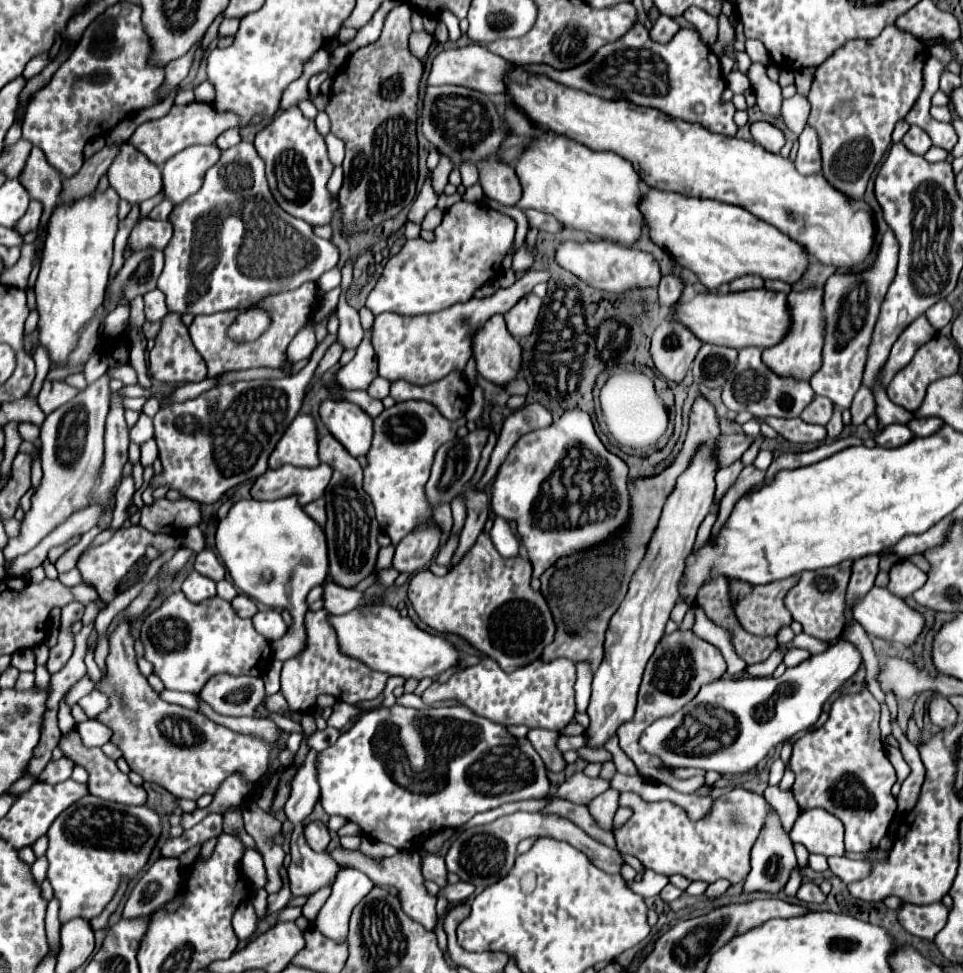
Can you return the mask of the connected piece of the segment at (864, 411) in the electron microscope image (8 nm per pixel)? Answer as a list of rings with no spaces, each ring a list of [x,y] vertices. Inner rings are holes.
[[[860,386],[850,410],[852,410],[852,424],[856,424],[856,426],[862,424],[868,416],[872,416],[876,412],[876,396],[870,386]]]

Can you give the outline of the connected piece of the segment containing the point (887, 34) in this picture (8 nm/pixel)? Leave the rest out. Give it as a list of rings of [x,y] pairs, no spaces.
[[[896,26],[884,28],[884,32],[872,40],[852,40],[840,52],[832,54],[824,64],[816,68],[814,82],[808,94],[812,112],[808,124],[816,128],[820,136],[822,152],[822,174],[832,186],[850,192],[854,198],[862,198],[866,184],[892,144],[892,130],[898,120],[904,120],[922,84],[922,66],[928,60],[928,48],[916,36],[900,32]]]

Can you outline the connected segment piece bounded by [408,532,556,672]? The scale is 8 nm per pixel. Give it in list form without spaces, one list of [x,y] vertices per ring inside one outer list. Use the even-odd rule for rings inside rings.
[[[482,532],[476,540],[476,544],[464,554],[464,558],[448,570],[446,576],[434,576],[428,570],[416,572],[408,580],[408,598],[418,612],[418,616],[430,626],[440,632],[456,632],[462,638],[466,638],[474,648],[490,656],[500,664],[504,672],[514,672],[516,668],[522,668],[530,662],[534,662],[546,644],[554,640],[556,626],[552,624],[552,614],[548,612],[548,604],[540,592],[534,592],[530,588],[530,576],[532,576],[532,564],[520,556],[504,558],[496,552],[496,548],[490,542],[490,536]]]

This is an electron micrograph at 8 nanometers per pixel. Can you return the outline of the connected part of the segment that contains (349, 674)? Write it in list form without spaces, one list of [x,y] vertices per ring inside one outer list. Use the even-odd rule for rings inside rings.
[[[324,608],[318,612],[308,612],[308,616],[306,616],[306,628],[308,628],[306,650],[298,658],[286,660],[282,666],[280,692],[292,710],[308,712],[310,708],[316,706],[318,694],[332,694],[336,700],[342,700],[348,704],[356,704],[360,700],[372,700],[384,690],[384,684],[388,680],[388,676],[384,676],[384,672],[374,672],[368,666],[360,664],[360,660],[354,660],[352,656],[348,656],[340,650],[336,630],[328,622],[328,616],[330,616],[330,612]]]

